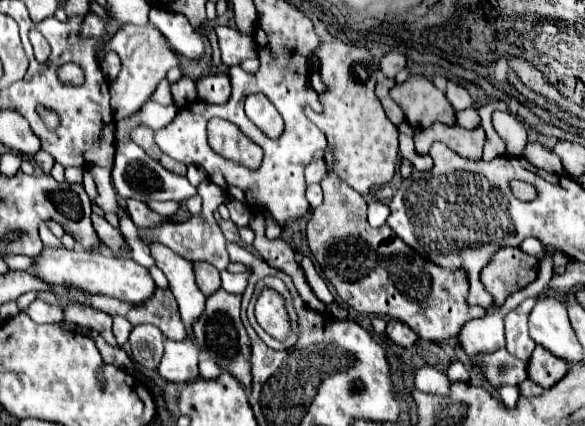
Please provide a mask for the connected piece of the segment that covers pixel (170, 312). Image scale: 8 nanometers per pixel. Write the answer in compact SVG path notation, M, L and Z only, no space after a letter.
M54 288L50 290L62 300L80 300L86 302L98 310L104 310L108 314L120 314L128 318L132 326L136 324L154 324L160 328L160 332L170 340L184 340L186 330L178 314L176 300L168 288L156 288L154 294L142 302L142 304L128 304L118 300L100 300L98 296L86 296L72 288Z

